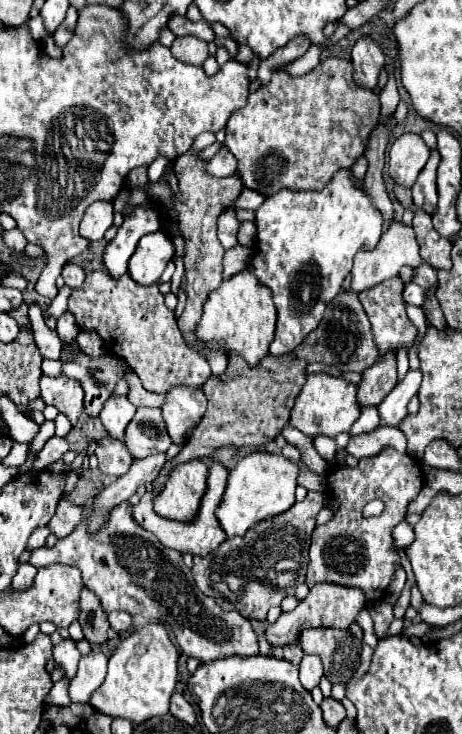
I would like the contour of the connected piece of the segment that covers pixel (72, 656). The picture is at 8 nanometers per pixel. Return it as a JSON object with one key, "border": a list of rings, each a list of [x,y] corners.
{"border":[[[65,639],[53,647],[53,659],[55,659],[55,663],[61,663],[65,667],[65,677],[73,679],[73,673],[77,671],[77,663],[79,663],[81,655],[71,639]]]}

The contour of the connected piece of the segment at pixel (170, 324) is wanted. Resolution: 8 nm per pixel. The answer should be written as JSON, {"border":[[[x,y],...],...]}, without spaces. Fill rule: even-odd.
{"border":[[[105,271],[87,273],[83,287],[71,291],[67,311],[73,313],[81,331],[97,331],[109,353],[127,361],[147,391],[167,393],[177,385],[201,387],[211,375],[209,363],[185,345],[175,313],[165,307],[155,283],[139,285],[127,273],[121,279],[109,277]]]}

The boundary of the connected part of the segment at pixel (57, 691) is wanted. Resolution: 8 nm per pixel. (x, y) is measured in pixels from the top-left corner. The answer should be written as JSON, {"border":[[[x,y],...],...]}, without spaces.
{"border":[[[63,677],[61,681],[57,681],[57,683],[53,685],[53,689],[51,689],[47,701],[49,701],[49,703],[55,703],[55,705],[61,705],[61,707],[71,705],[71,699],[69,699],[69,691],[67,691],[67,687],[69,687],[69,681]]]}

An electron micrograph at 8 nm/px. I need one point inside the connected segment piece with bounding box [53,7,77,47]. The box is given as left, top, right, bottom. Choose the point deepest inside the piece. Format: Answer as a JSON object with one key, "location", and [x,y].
{"location":[65,30]}

